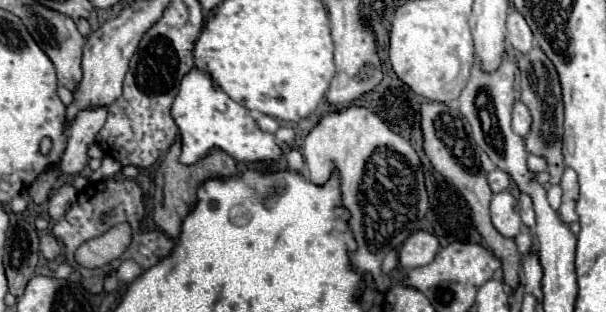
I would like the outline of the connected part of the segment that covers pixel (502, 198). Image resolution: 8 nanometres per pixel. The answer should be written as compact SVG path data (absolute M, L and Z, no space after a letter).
M500 192L492 196L490 202L490 216L494 228L506 236L506 238L516 238L522 222L520 222L520 212L518 212L518 200L510 192Z

